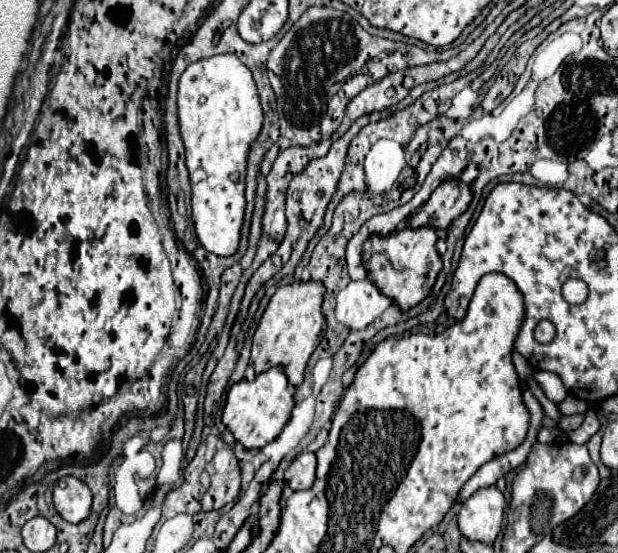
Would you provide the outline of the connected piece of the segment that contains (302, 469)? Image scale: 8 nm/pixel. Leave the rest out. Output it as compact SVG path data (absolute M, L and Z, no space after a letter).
M302 452L284 472L284 480L292 490L308 490L316 478L316 456L312 452Z

